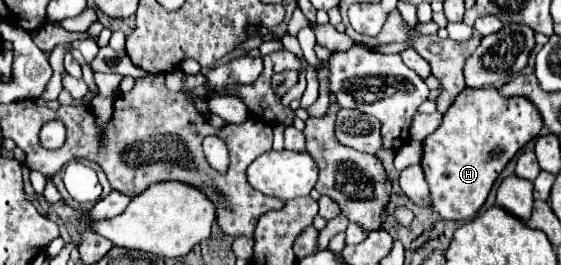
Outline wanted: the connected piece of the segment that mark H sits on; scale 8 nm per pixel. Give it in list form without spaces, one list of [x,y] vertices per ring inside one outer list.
[[[464,88],[443,115],[441,124],[424,140],[422,168],[432,192],[432,210],[444,220],[474,218],[504,166],[544,126],[538,108],[528,98],[504,98],[496,88]]]

